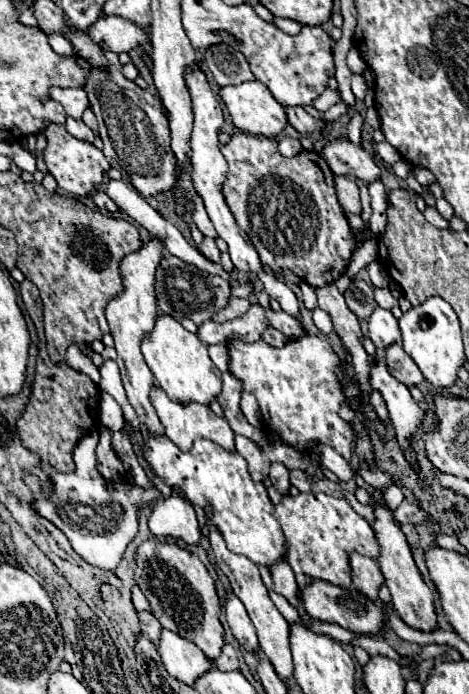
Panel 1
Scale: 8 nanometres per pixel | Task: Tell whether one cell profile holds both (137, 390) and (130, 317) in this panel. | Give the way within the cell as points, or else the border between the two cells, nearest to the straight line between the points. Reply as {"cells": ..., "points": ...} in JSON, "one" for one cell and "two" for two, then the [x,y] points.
{"cells":"one","points":[[130,354]]}

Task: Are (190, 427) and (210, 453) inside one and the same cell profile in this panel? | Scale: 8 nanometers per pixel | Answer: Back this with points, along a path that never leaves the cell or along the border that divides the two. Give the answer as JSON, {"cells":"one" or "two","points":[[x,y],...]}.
{"cells":"two","points":[[164,433],[183,452],[191,450],[195,440],[199,438],[212,440],[215,444],[219,444],[219,446],[227,450],[235,449]]}

